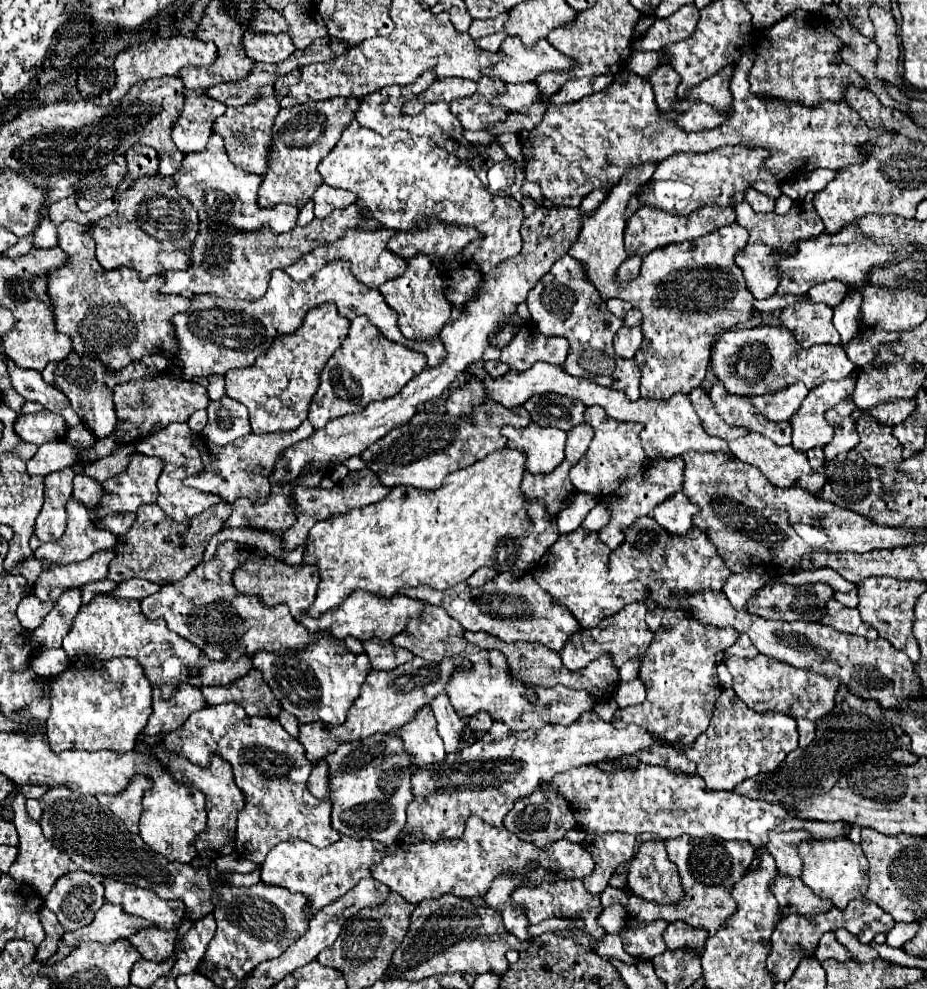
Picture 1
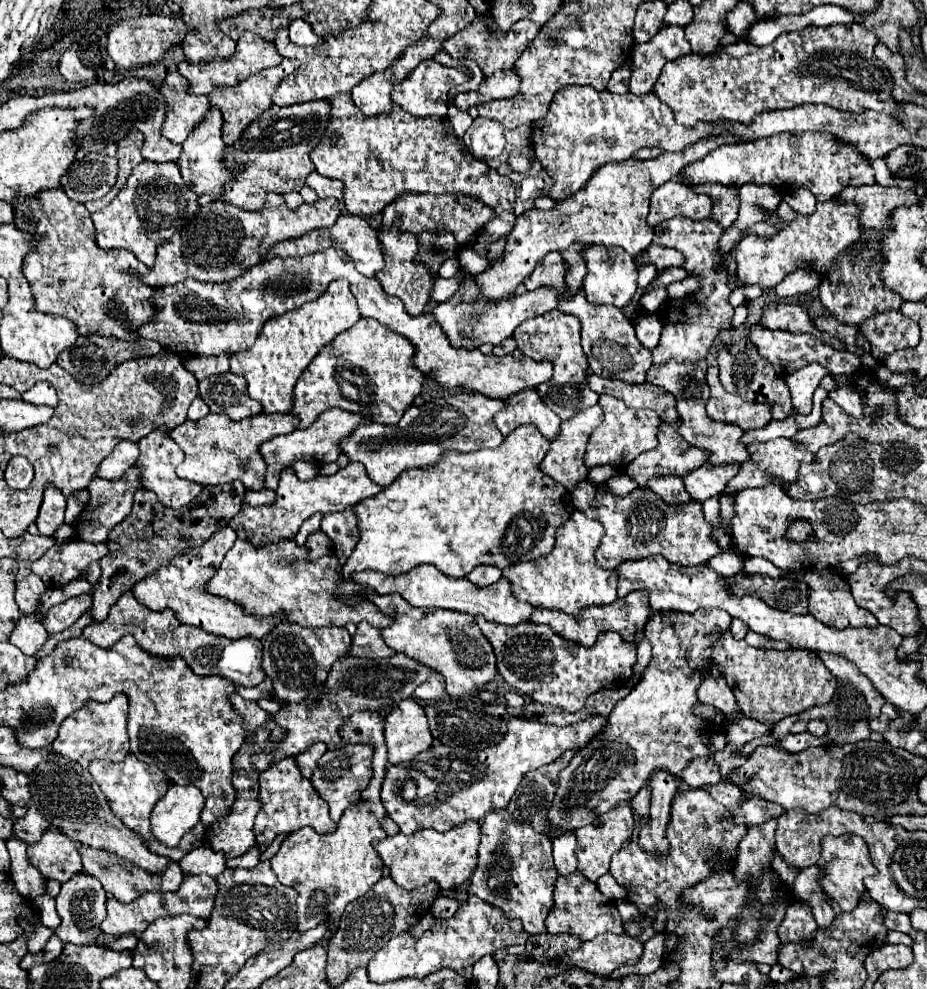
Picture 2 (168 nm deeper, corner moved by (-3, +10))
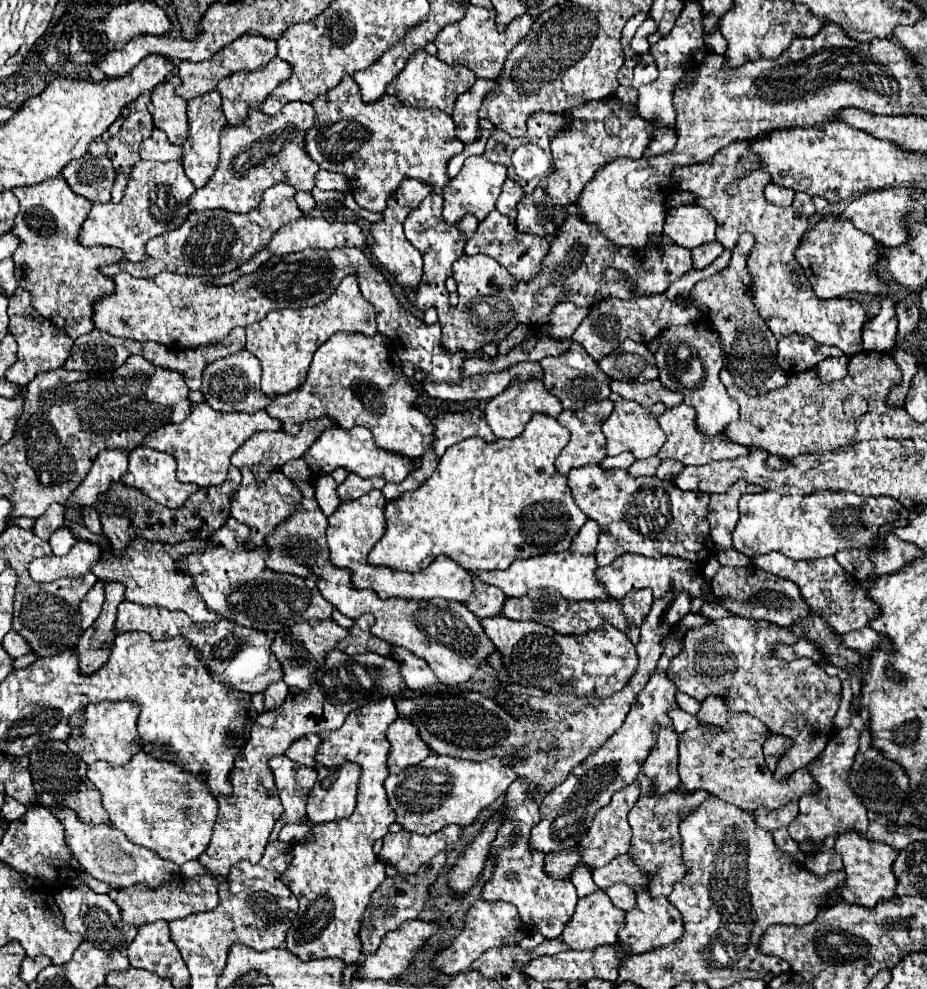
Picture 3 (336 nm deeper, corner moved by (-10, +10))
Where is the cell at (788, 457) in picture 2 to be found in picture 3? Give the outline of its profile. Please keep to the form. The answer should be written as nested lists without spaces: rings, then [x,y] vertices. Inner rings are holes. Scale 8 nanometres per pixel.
[[[739,479],[735,485],[731,485],[731,489],[727,493],[711,495],[707,521],[711,527],[711,539],[715,541],[715,545],[719,545],[723,549],[733,547],[731,533],[733,533],[740,517],[739,509],[737,509],[739,499],[745,493],[757,493],[757,491],[763,491],[763,488],[760,485]]]

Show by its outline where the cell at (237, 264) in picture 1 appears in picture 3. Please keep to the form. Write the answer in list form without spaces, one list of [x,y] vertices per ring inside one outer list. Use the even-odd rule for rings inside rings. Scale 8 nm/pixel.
[[[279,183],[263,193],[263,201],[251,213],[227,213],[227,211],[199,211],[191,213],[183,225],[171,233],[163,233],[153,237],[147,243],[147,257],[139,263],[117,261],[113,265],[103,265],[99,271],[107,277],[115,277],[117,273],[129,273],[133,277],[155,277],[161,271],[171,271],[179,275],[199,275],[199,277],[217,277],[237,269],[239,263],[247,261],[251,255],[261,251],[271,237],[283,227],[301,217],[301,211],[295,201],[296,190]]]

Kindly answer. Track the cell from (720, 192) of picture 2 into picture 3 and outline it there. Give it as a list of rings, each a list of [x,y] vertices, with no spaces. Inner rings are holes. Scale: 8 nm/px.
[[[735,141],[727,145],[727,149],[715,153],[711,161],[675,167],[671,175],[671,191],[687,191],[699,197],[699,205],[715,217],[715,235],[727,249],[733,249],[737,237],[745,231],[755,237],[747,269],[755,281],[755,309],[775,337],[793,333],[809,335],[821,345],[839,347],[847,357],[863,351],[861,327],[867,321],[865,309],[851,297],[819,299],[813,293],[803,267],[793,257],[793,251],[809,229],[809,215],[793,207],[779,209],[763,197],[763,189],[771,183],[771,177],[759,169],[759,161],[749,153],[749,145],[749,141]]]

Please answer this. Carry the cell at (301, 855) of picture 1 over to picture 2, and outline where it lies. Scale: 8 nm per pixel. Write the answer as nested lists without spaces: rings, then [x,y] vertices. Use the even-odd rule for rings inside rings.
[[[364,711],[364,713],[354,713],[352,717],[350,717],[350,721],[340,729],[340,735],[342,735],[342,743],[338,745],[338,747],[342,747],[342,745],[346,745],[346,743],[368,743],[368,745],[372,745],[374,747],[374,759],[372,759],[372,769],[374,769],[374,777],[372,777],[372,781],[370,781],[370,785],[368,785],[368,789],[364,789],[364,793],[362,793],[362,799],[364,799],[364,803],[362,805],[358,805],[358,807],[350,807],[350,809],[346,809],[344,811],[344,815],[342,815],[342,819],[338,821],[338,827],[336,827],[336,831],[334,833],[328,833],[328,835],[318,835],[312,827],[302,827],[302,829],[298,829],[298,831],[292,831],[292,835],[288,835],[284,841],[282,841],[282,845],[280,845],[280,851],[270,859],[270,863],[272,863],[272,871],[276,873],[276,877],[280,879],[280,883],[282,885],[290,885],[290,887],[294,887],[296,891],[298,891],[298,899],[296,899],[296,905],[298,905],[298,931],[300,933],[304,933],[304,931],[308,931],[308,929],[312,929],[314,925],[318,925],[320,921],[324,921],[324,919],[330,919],[330,933],[322,939],[322,945],[326,945],[328,943],[328,939],[332,937],[332,933],[338,929],[338,917],[342,915],[342,911],[344,911],[344,907],[350,903],[350,901],[354,901],[354,899],[358,899],[360,895],[364,895],[380,877],[382,877],[382,869],[384,869],[384,863],[382,863],[382,859],[378,857],[378,853],[374,851],[374,847],[372,847],[372,841],[376,841],[376,839],[380,839],[380,837],[386,837],[386,833],[384,833],[384,829],[380,827],[380,819],[384,817],[384,813],[386,813],[386,809],[382,807],[382,803],[380,803],[380,785],[382,785],[382,781],[384,781],[384,769],[386,769],[386,743],[384,743],[384,721],[380,719],[380,715],[378,713],[368,713],[368,711]]]

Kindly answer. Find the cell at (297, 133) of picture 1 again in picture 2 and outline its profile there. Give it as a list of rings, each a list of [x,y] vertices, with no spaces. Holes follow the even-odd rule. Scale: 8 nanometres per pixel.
[[[306,101],[306,103],[296,103],[296,105],[288,105],[288,107],[276,107],[272,105],[270,109],[266,109],[262,113],[262,117],[258,121],[254,121],[242,135],[242,139],[232,145],[226,147],[224,151],[224,163],[228,169],[232,169],[234,179],[226,185],[226,203],[232,203],[240,209],[246,211],[256,211],[264,205],[266,195],[268,193],[278,193],[278,195],[286,195],[286,193],[294,193],[300,191],[306,183],[306,177],[314,171],[314,163],[310,159],[310,151],[324,139],[324,129],[328,127],[328,111],[332,107],[328,105],[328,101]]]

